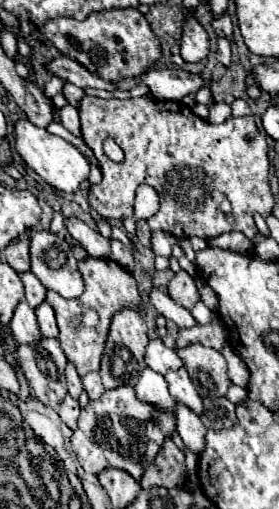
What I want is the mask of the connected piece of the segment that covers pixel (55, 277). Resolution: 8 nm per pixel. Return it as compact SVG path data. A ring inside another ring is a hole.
M50 231L32 233L30 257L32 273L44 283L46 289L60 293L66 299L82 295L82 275L76 267L76 259L70 251L70 245L62 237Z

